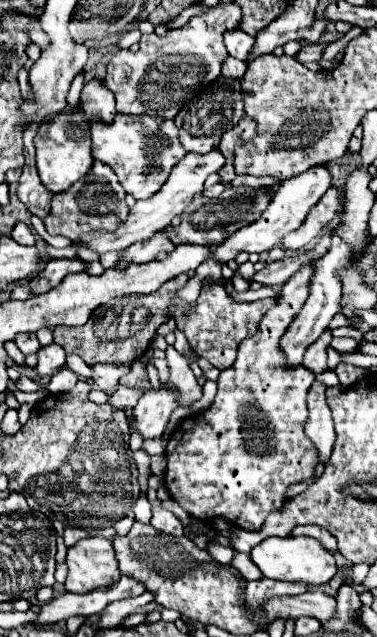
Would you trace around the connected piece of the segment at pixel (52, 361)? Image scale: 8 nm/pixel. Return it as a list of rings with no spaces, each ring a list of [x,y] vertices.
[[[52,343],[38,351],[38,363],[34,371],[38,377],[52,377],[58,369],[64,367],[64,363],[66,363],[66,353],[62,351],[60,345]]]

